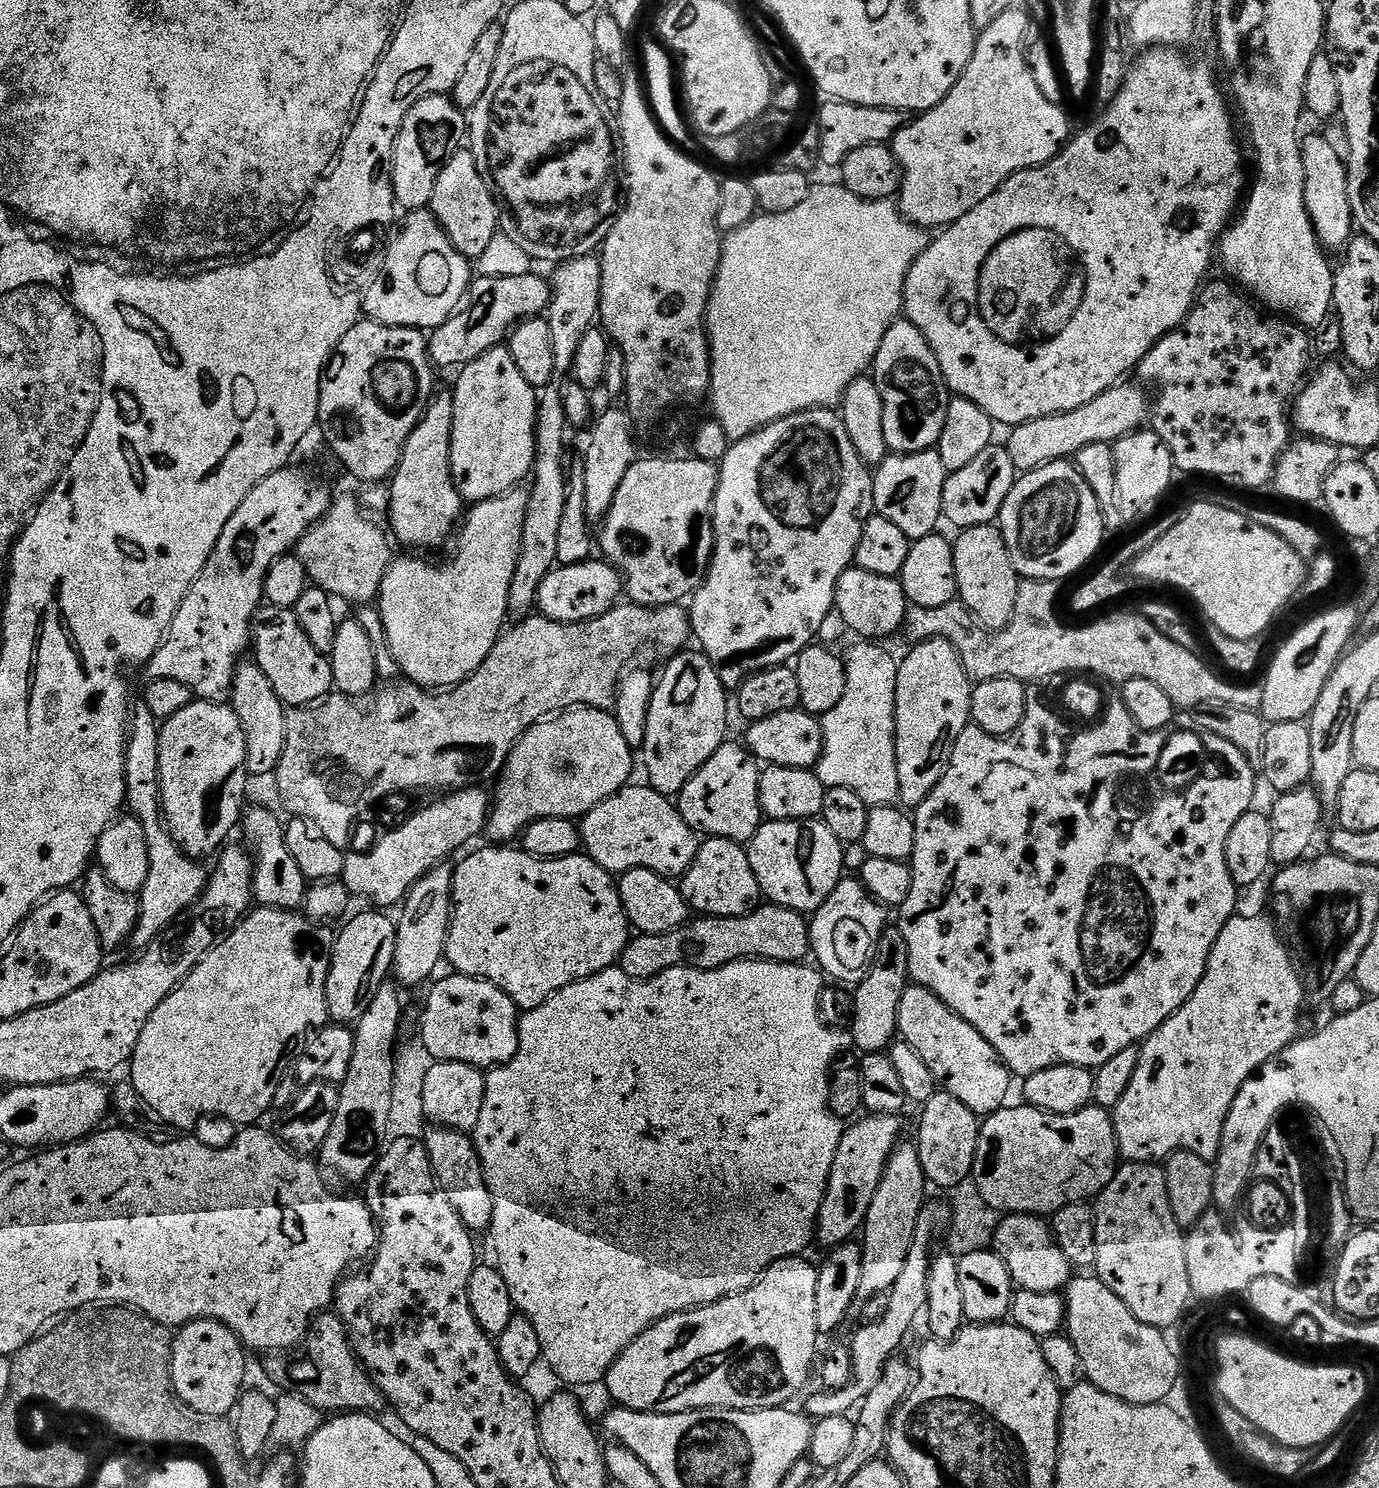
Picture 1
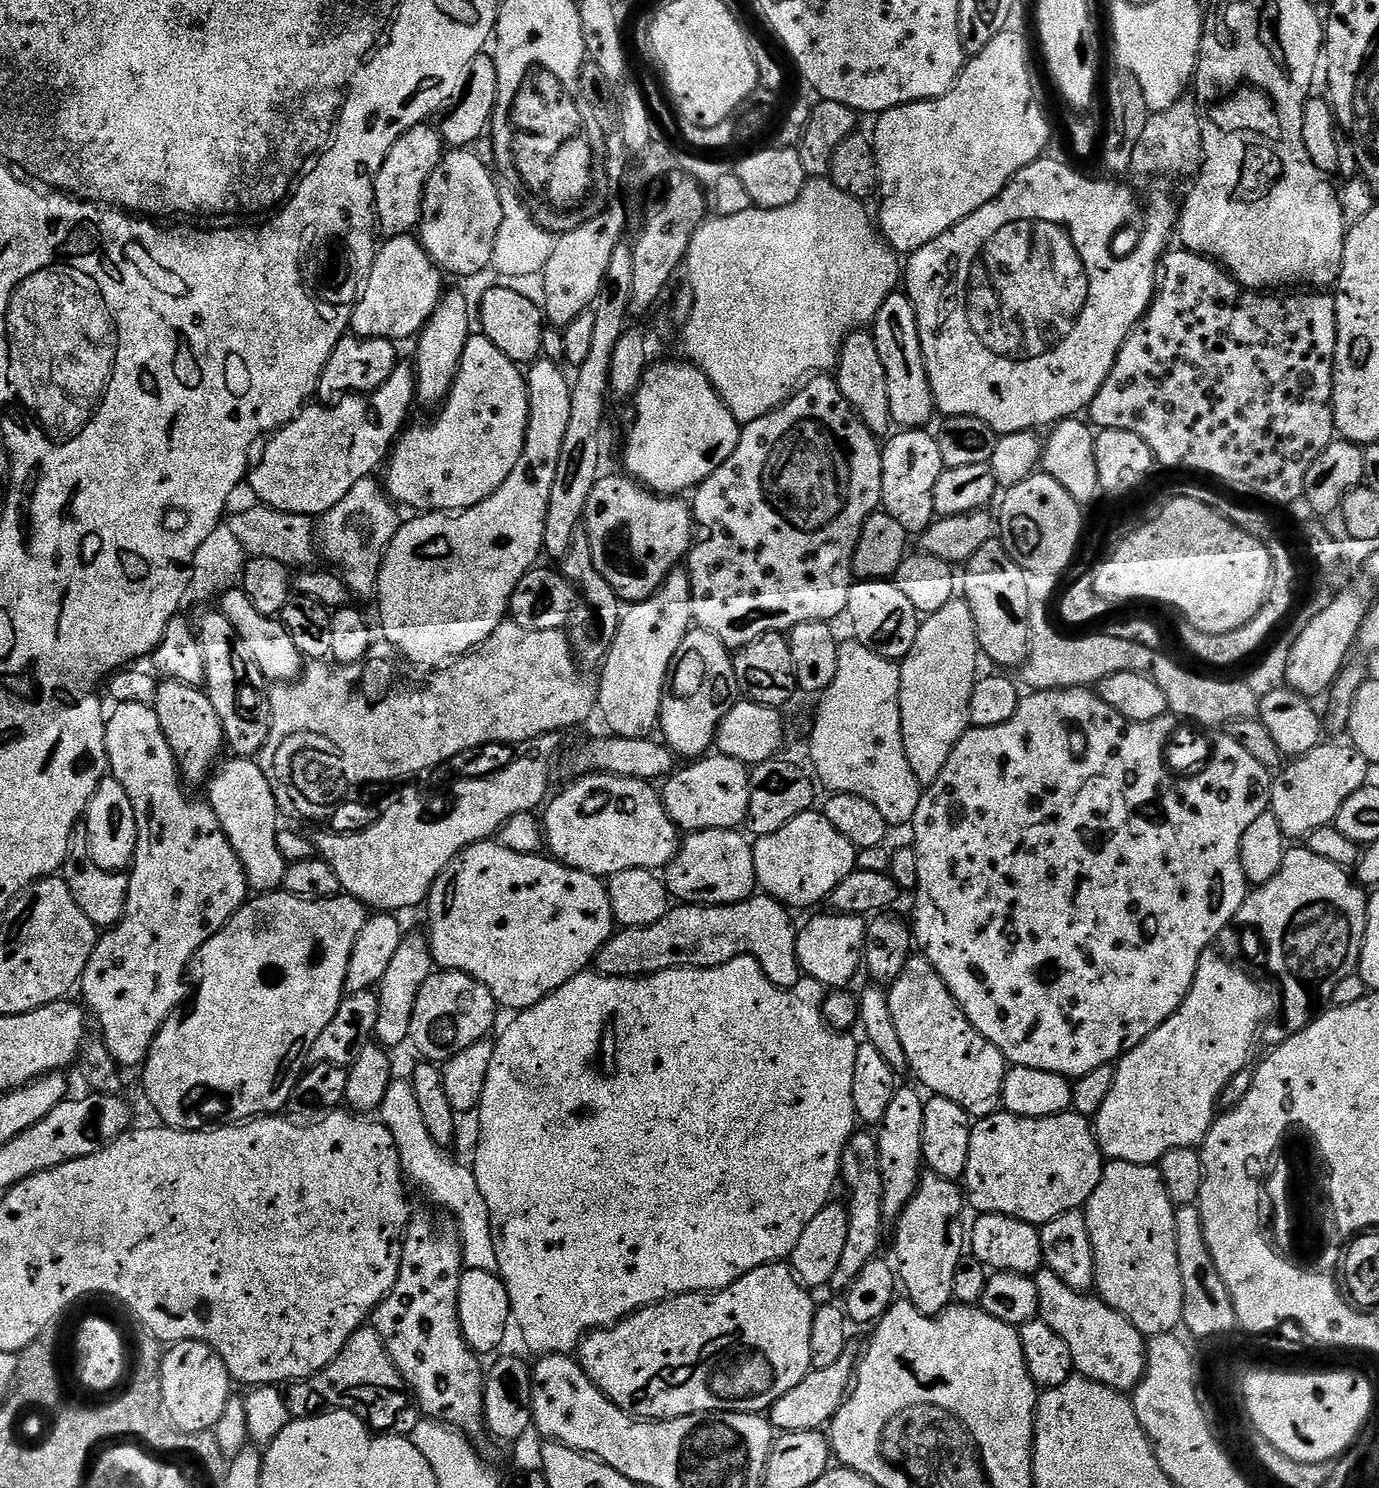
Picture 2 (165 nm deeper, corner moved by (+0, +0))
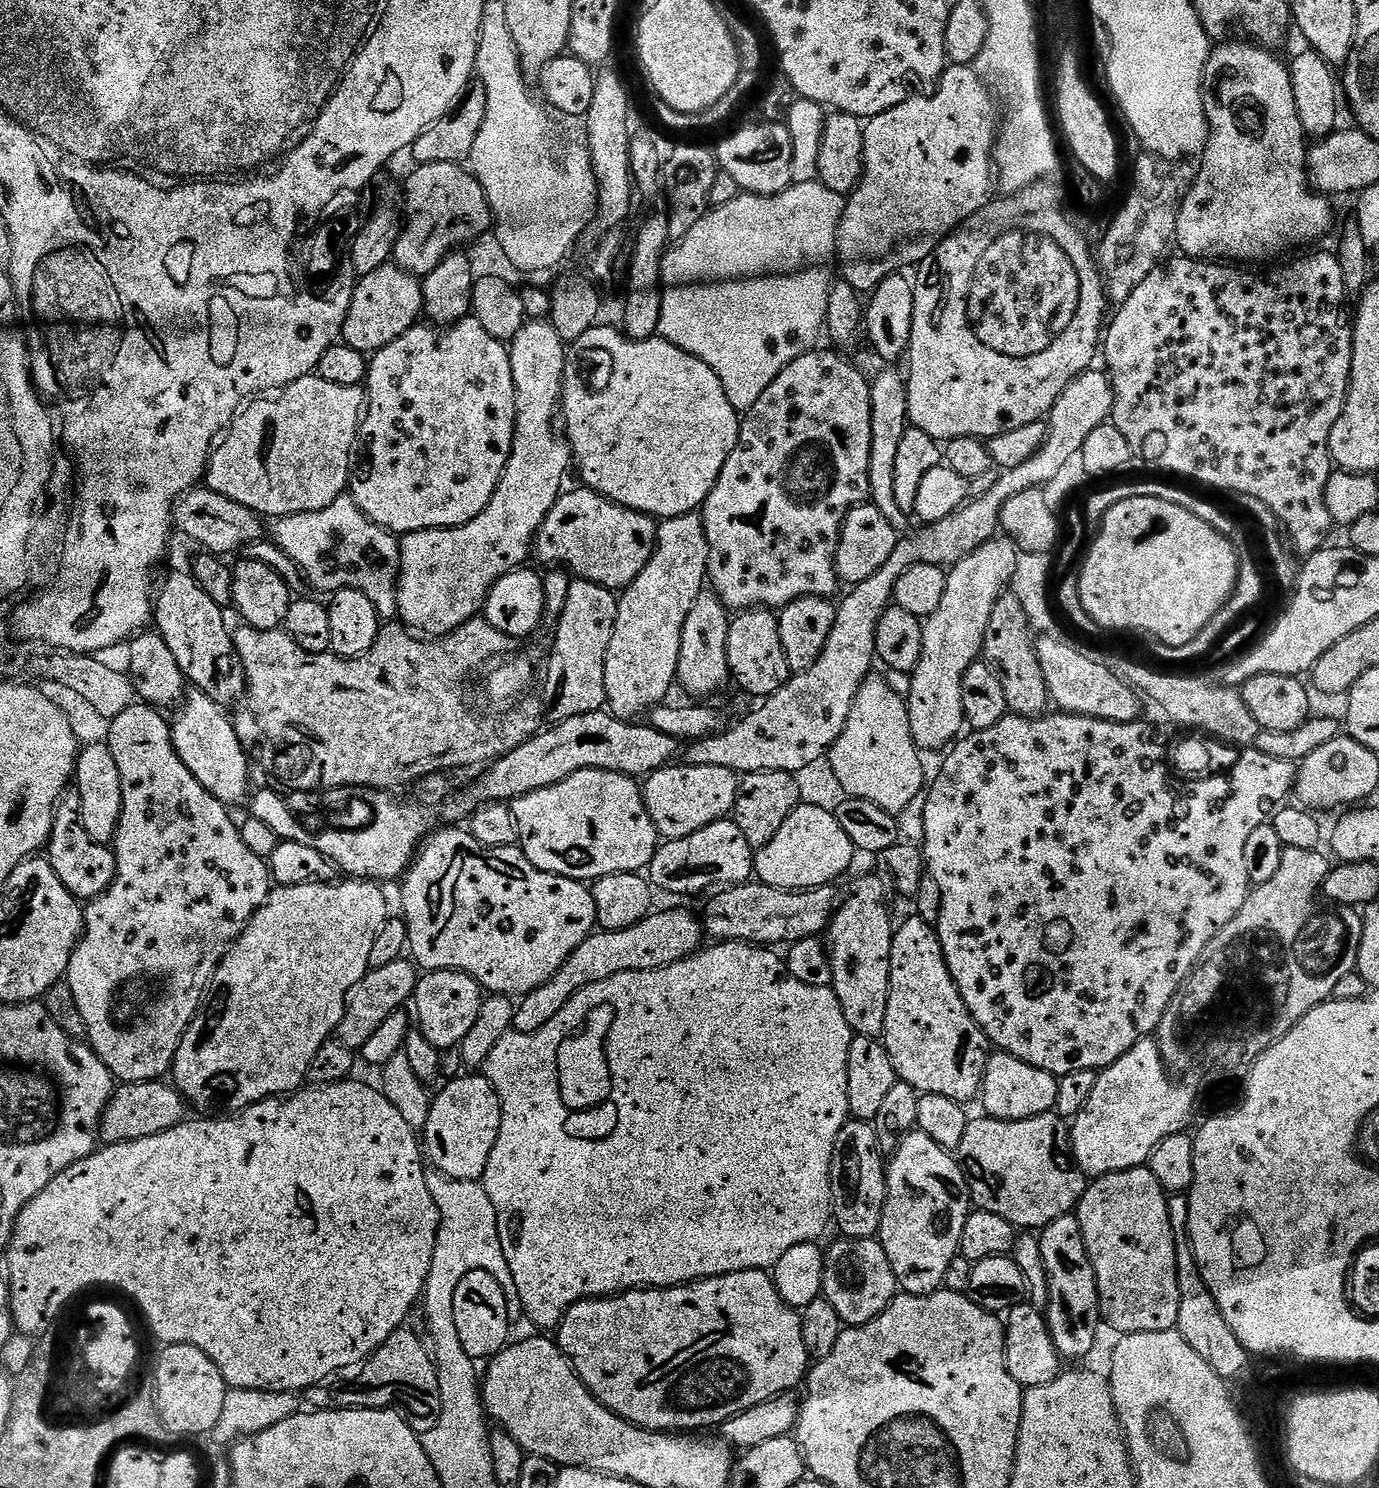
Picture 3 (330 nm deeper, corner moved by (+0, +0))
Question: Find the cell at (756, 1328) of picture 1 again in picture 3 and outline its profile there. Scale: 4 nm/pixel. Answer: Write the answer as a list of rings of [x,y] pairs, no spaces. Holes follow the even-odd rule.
[[[767,1271],[735,1272],[725,1276],[711,1276],[708,1280],[698,1280],[695,1284],[681,1284],[678,1288],[641,1288],[622,1292],[607,1298],[579,1300],[561,1318],[554,1339],[572,1364],[572,1369],[580,1376],[580,1381],[601,1400],[611,1412],[617,1412],[624,1420],[646,1428],[649,1432],[683,1433],[685,1430],[708,1430],[711,1424],[723,1425],[731,1416],[758,1406],[770,1398],[784,1392],[792,1392],[805,1383],[810,1371],[810,1361],[806,1342],[802,1342],[802,1322],[800,1312],[791,1308],[778,1294],[776,1284]]]

